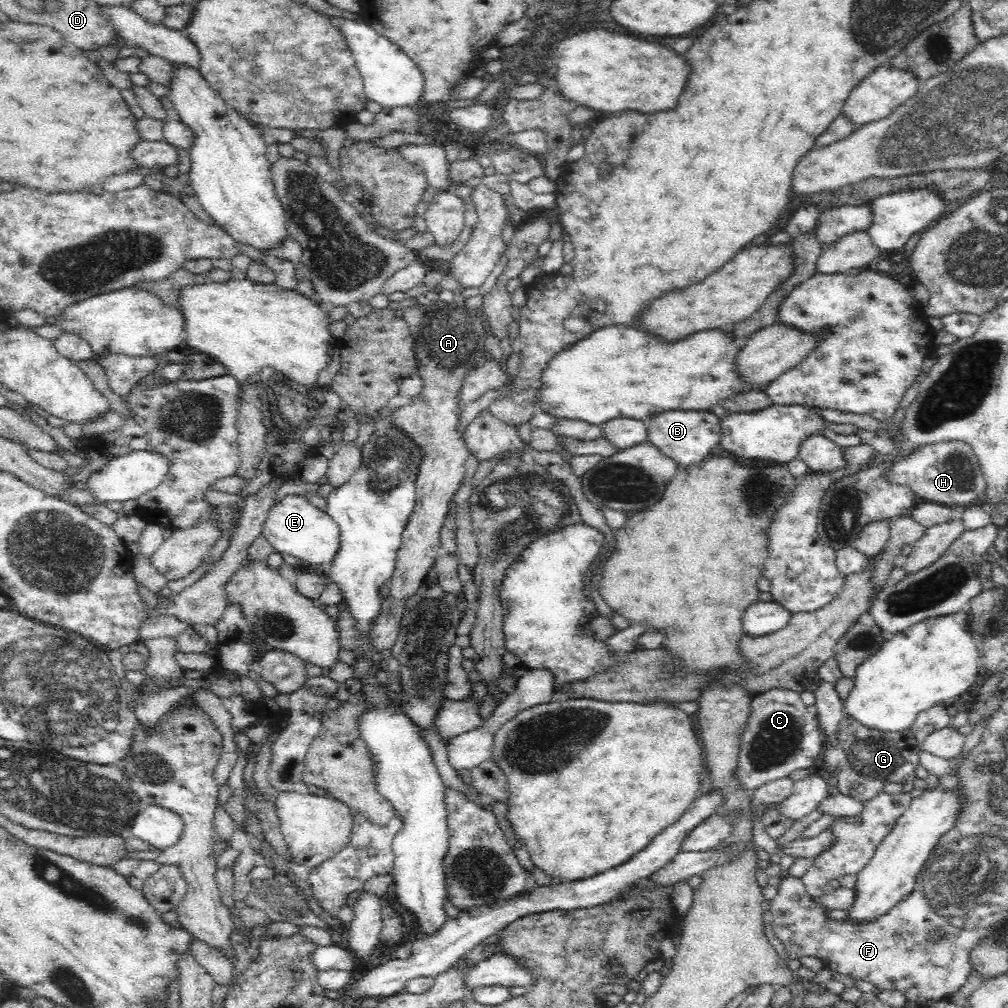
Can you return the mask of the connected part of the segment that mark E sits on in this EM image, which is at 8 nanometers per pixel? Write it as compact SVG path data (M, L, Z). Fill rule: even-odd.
M284 496L270 507L261 535L276 553L290 555L310 566L321 568L331 564L340 544L338 525L302 496Z

